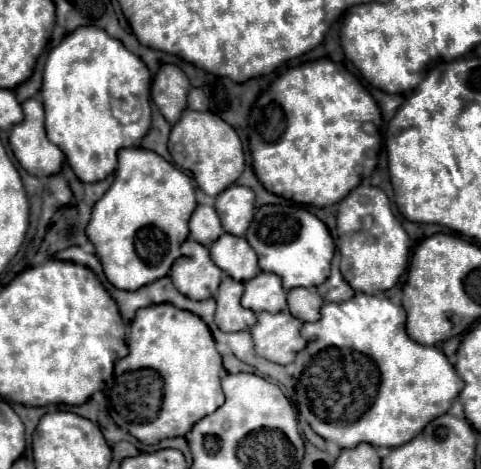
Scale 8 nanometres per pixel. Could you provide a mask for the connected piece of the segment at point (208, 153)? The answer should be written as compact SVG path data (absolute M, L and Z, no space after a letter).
M185 109L171 129L169 153L181 169L193 173L197 187L211 197L227 189L243 173L243 147L235 129L211 111Z

